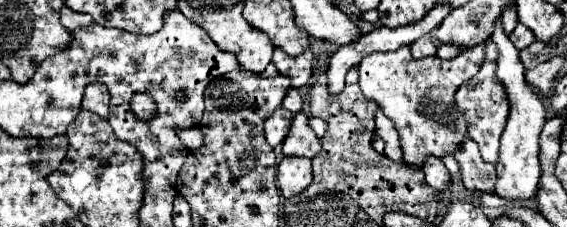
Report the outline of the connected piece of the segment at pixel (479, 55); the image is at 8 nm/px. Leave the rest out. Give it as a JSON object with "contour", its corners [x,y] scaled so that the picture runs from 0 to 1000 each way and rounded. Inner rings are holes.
{"contour":[[[718,203],[697,229],[660,229],[644,247],[633,282],[637,405],[679,485],[693,529],[711,652],[711,722],[743,740],[753,687],[781,696],[802,678],[813,626],[827,608],[817,493],[802,458],[802,405],[817,361],[834,344],[852,282],[852,203],[834,203],[799,264],[778,264],[771,247],[732,264]]]}

